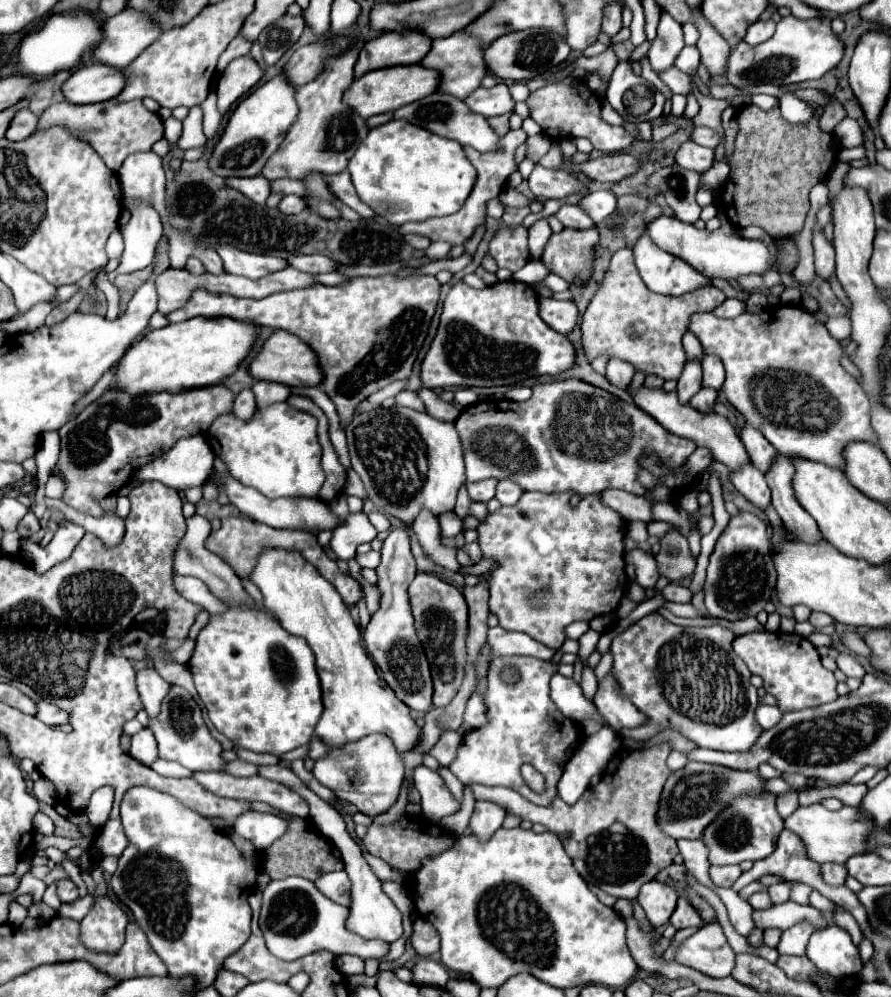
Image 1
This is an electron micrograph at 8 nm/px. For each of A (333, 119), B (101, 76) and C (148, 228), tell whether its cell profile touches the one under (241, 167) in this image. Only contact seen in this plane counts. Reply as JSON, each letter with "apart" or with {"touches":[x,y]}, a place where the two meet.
{"A":{"touches":[286,132]},"B":"apart","C":"apart"}

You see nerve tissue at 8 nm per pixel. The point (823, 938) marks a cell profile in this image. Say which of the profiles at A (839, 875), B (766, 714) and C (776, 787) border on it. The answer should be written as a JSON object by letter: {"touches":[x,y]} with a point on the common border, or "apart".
{"A":"apart","B":"apart","C":"apart"}

